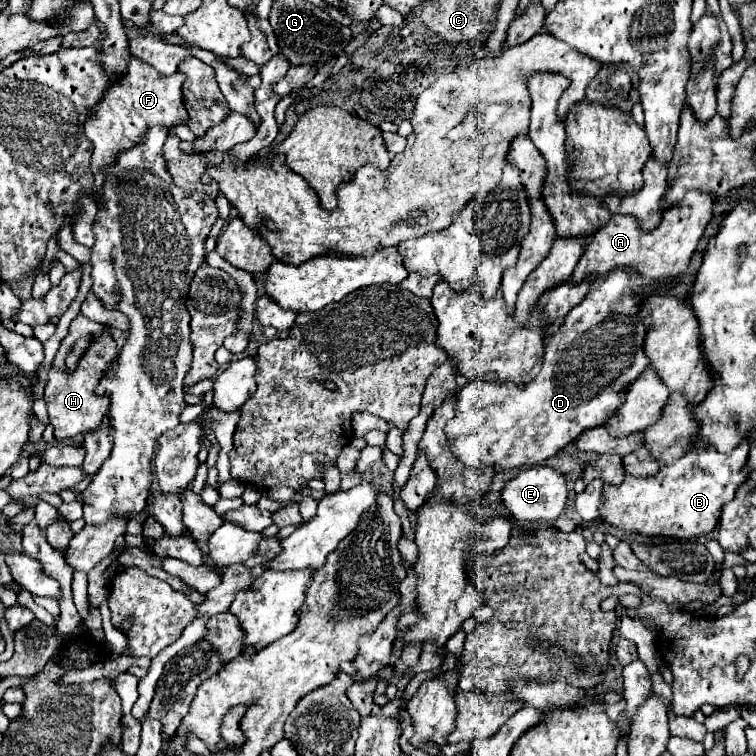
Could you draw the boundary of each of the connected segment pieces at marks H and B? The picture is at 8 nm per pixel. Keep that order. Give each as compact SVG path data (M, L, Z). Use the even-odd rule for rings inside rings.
M78 314L72 320L66 338L60 342L60 350L54 358L52 370L48 374L46 390L44 390L44 400L48 404L48 418L54 426L54 436L58 440L74 438L80 432L86 432L90 428L100 426L102 418L106 416L106 412L110 408L110 398L108 396L98 396L94 392L94 388L100 382L100 378L104 376L104 368L108 368L108 364L112 364L112 360L116 358L116 352L118 352L116 342L112 340L110 330L106 326L88 320L84 314ZM80 338L88 338L92 344L88 346L84 356L80 356L76 368L70 372L68 366L66 366L66 358L68 358L68 352L72 350L72 346L76 344L76 340L80 340Z
M748 436L730 452L720 454L712 444L700 442L672 464L662 464L654 476L624 476L620 486L604 486L604 502L600 516L618 528L638 532L644 536L674 536L692 538L710 532L718 518L720 508L730 502L748 478Z

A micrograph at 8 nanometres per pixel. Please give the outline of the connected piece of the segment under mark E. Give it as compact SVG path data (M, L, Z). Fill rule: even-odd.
M532 466L530 470L520 472L502 490L502 502L518 524L556 520L566 506L566 496L568 496L568 488L566 488L564 476L558 470L548 466Z

